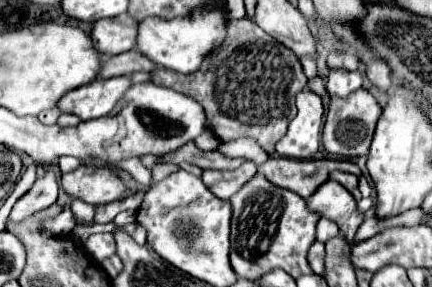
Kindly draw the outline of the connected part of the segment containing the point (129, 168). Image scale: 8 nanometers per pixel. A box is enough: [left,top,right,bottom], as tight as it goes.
[113,157,153,187]

